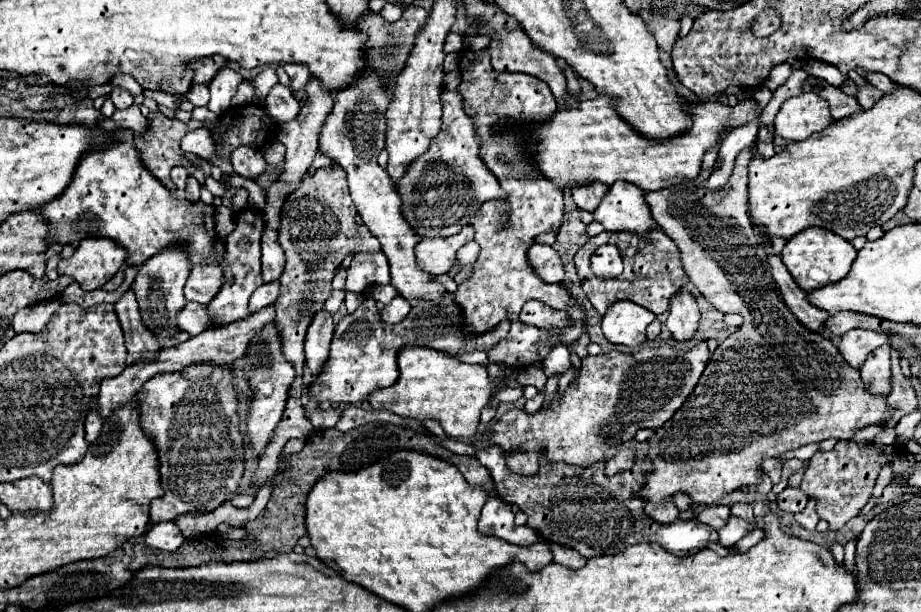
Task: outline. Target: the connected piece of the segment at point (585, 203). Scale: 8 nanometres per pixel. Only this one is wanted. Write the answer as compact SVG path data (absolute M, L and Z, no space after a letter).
M592 183L592 185L580 185L572 189L572 197L578 209L582 211L596 211L600 205L600 199L608 193L608 187L602 183Z

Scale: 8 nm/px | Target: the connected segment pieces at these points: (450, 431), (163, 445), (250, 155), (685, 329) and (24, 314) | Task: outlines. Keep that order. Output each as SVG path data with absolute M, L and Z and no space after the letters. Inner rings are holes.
M420 345L400 347L398 369L398 381L392 387L374 391L368 397L368 403L374 409L386 409L400 417L418 421L436 419L446 435L458 439L476 435L482 409L488 405L492 391L502 385L500 381L490 381L484 365L466 365L446 353L438 353Z
M206 363L186 367L178 373L162 373L148 379L136 393L140 427L154 441L158 451L160 483L164 495L150 503L150 521L170 521L180 515L208 513L220 507L236 491L244 473L244 443L238 429L238 401L232 389L232 371L228 367L212 367Z
M238 147L232 151L232 167L240 177L256 179L266 171L266 161L252 147Z
M676 293L670 301L670 315L666 321L672 339L680 343L690 341L698 331L698 321L700 313L696 299L690 293Z
M44 301L44 303L36 303L32 307L26 307L24 311L18 311L14 315L14 331L16 333L36 333L36 331L44 331L46 323L50 321L52 313L60 307L60 301Z

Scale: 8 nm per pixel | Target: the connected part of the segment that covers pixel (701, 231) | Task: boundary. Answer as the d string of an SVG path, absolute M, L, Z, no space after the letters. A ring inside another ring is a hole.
M748 147L748 151L748 155L742 155L740 151L728 183L720 191L708 191L702 185L672 185L646 193L646 203L650 205L656 223L678 245L686 275L698 291L720 311L752 317L746 317L744 325L716 347L696 389L688 395L676 415L648 441L648 457L654 463L654 471L640 491L644 501L666 503L672 501L676 491L684 491L692 503L712 505L744 485L752 487L760 483L760 477L764 475L760 465L770 453L772 457L778 457L790 449L820 443L830 437L846 441L854 431L876 425L894 413L888 409L886 399L874 397L864 389L860 371L842 361L842 355L832 341L822 333L804 329L778 299L772 273L768 271L768 255L748 217L748 163L752 159L752 147Z

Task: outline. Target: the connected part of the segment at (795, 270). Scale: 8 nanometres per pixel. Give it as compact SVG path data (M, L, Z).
M804 229L802 233L794 235L782 249L782 261L788 267L790 275L794 277L794 281L800 285L800 289L814 291L818 287L824 287L828 283L836 283L840 279L844 279L856 259L856 249L850 241L842 239L840 235L826 231L826 229Z

